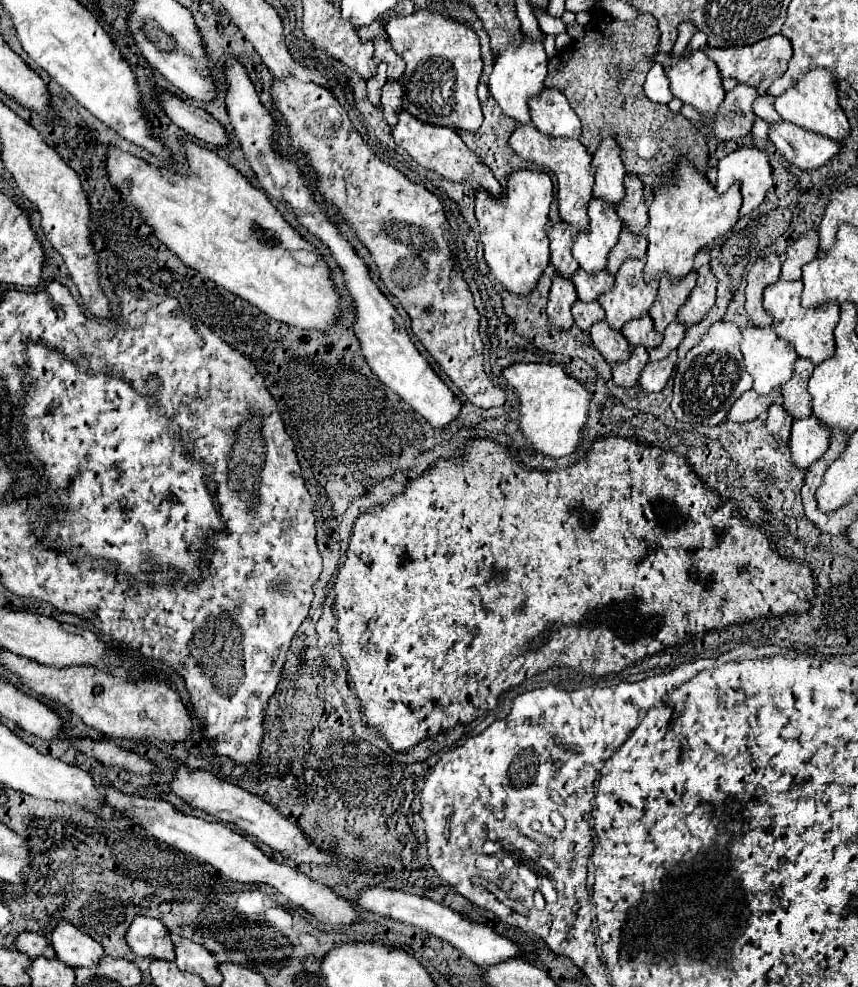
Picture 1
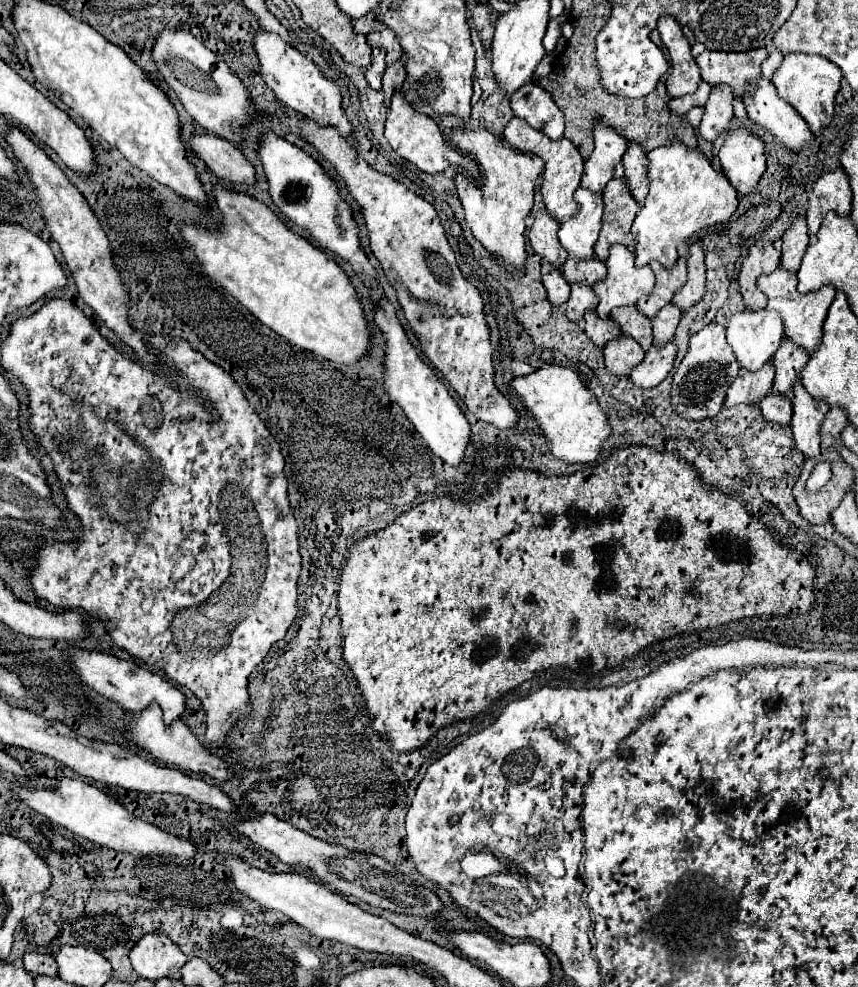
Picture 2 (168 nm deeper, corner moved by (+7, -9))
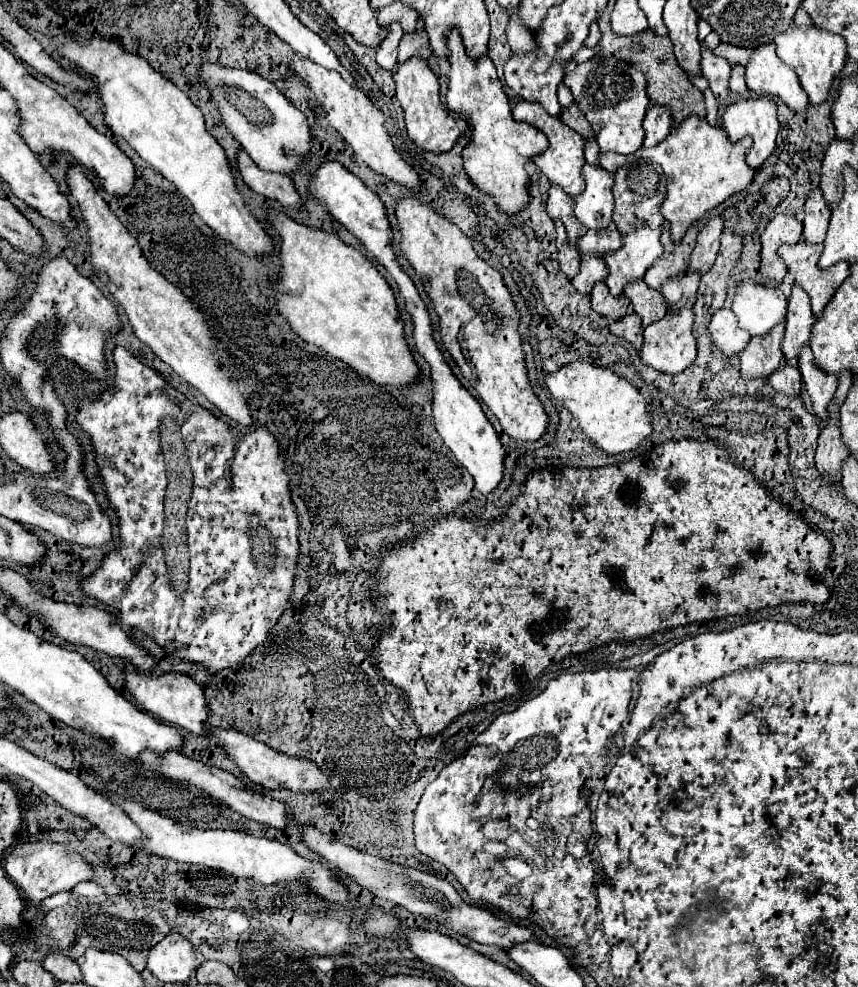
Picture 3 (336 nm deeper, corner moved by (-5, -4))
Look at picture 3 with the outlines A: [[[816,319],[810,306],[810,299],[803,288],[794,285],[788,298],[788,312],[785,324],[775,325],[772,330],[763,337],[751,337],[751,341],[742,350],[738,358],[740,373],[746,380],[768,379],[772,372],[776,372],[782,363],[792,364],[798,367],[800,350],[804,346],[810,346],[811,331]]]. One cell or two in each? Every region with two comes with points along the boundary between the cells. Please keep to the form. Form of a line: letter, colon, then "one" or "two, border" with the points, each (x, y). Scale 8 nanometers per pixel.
A: two, border (784, 324), (780, 350), (785, 362)

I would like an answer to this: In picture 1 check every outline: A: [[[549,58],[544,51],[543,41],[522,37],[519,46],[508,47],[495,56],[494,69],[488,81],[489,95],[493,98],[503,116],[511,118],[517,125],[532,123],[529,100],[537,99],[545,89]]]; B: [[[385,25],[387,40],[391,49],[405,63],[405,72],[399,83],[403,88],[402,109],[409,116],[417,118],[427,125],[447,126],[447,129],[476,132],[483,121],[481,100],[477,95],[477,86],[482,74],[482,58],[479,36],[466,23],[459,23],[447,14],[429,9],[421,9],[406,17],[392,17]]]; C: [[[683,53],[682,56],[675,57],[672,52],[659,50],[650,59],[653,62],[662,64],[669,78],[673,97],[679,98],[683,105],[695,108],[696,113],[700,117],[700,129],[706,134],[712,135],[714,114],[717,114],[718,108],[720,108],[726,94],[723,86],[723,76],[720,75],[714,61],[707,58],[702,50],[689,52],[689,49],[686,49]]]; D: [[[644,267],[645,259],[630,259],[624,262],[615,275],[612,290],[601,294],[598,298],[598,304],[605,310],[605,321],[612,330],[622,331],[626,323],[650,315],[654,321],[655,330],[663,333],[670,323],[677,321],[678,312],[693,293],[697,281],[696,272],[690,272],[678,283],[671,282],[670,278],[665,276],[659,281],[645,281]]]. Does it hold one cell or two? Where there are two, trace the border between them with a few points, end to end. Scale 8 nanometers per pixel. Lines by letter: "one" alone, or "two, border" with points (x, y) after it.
A: one
B: one
C: one
D: two, border (659, 281), (657, 294), (649, 314)

